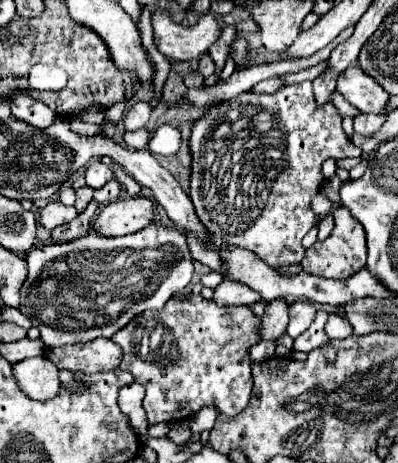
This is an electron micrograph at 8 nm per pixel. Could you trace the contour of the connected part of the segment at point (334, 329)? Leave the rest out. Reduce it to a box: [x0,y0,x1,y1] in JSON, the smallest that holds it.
[325,314,353,339]

